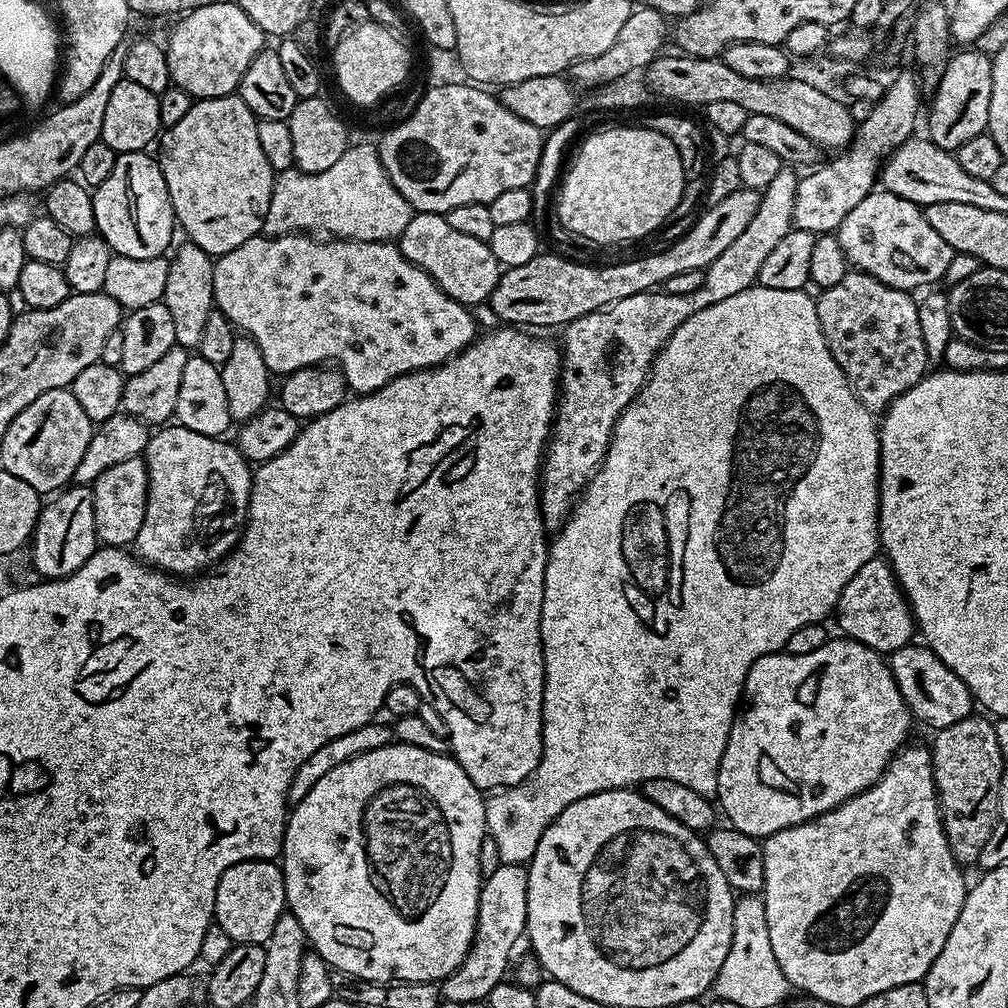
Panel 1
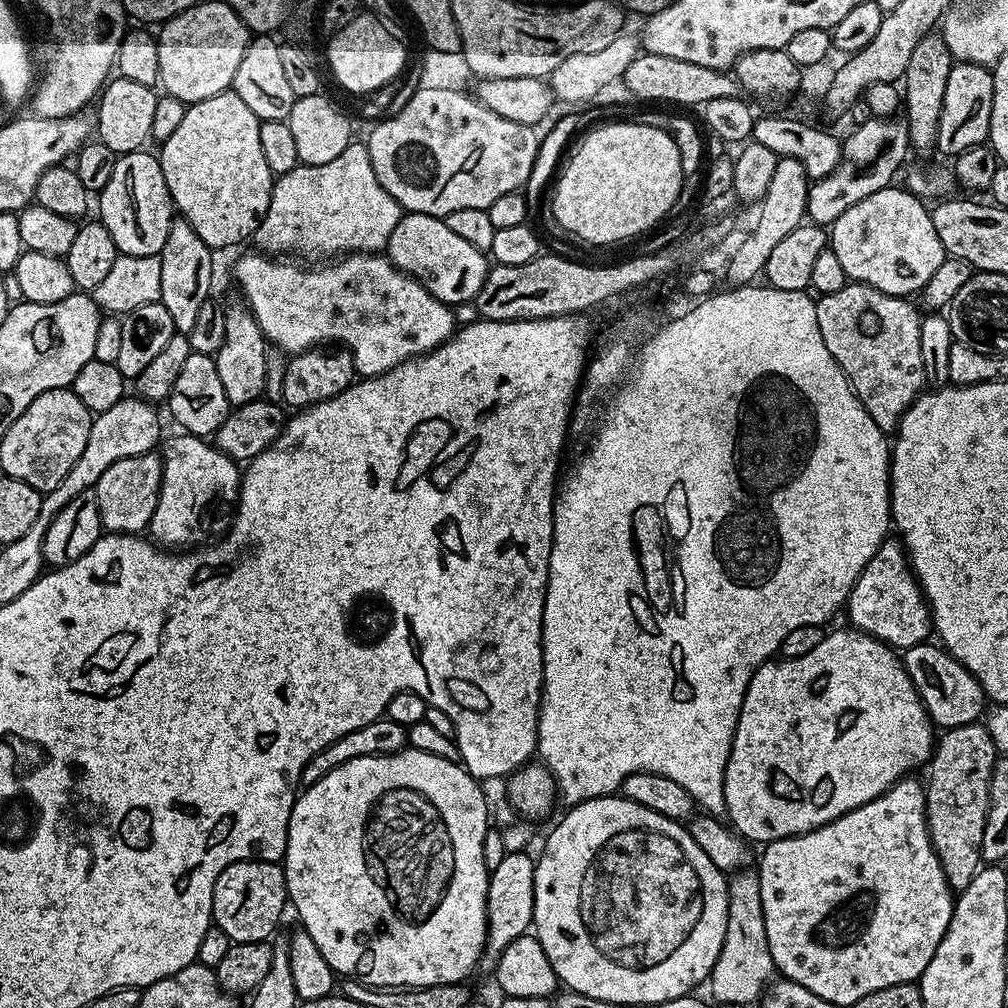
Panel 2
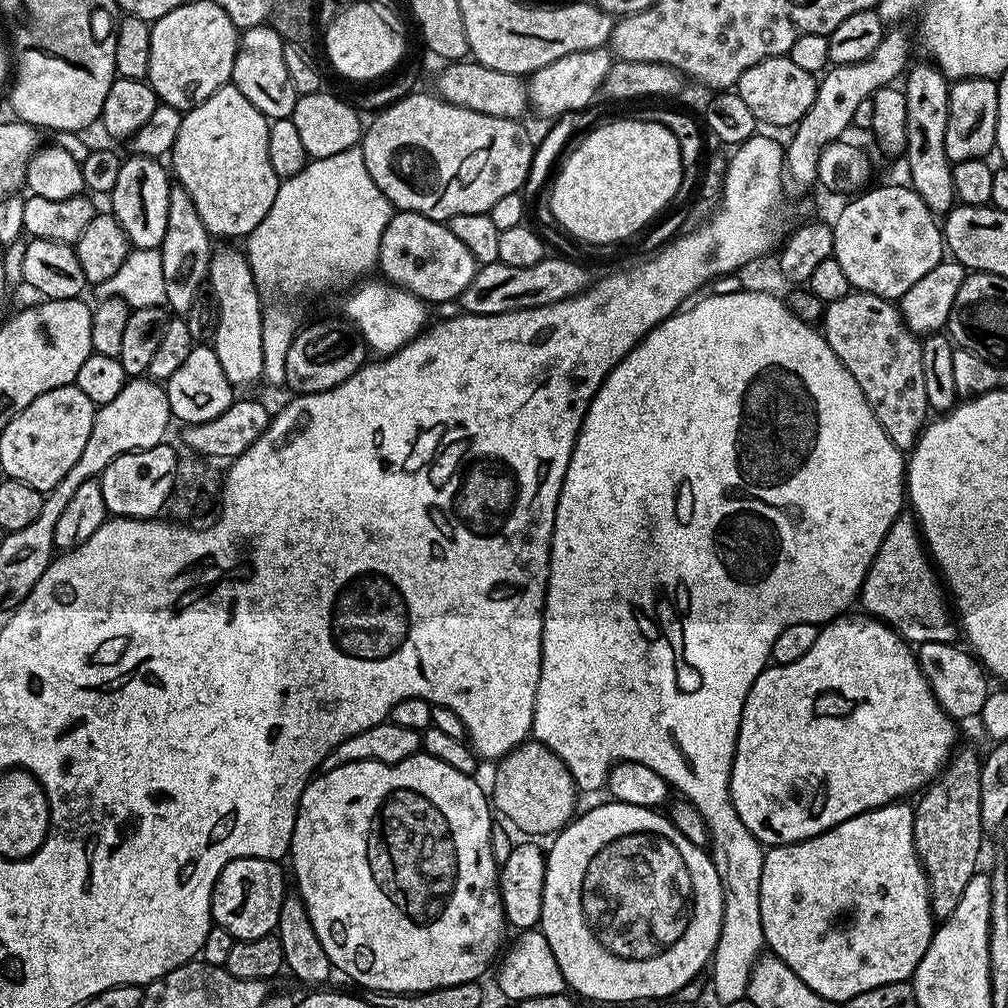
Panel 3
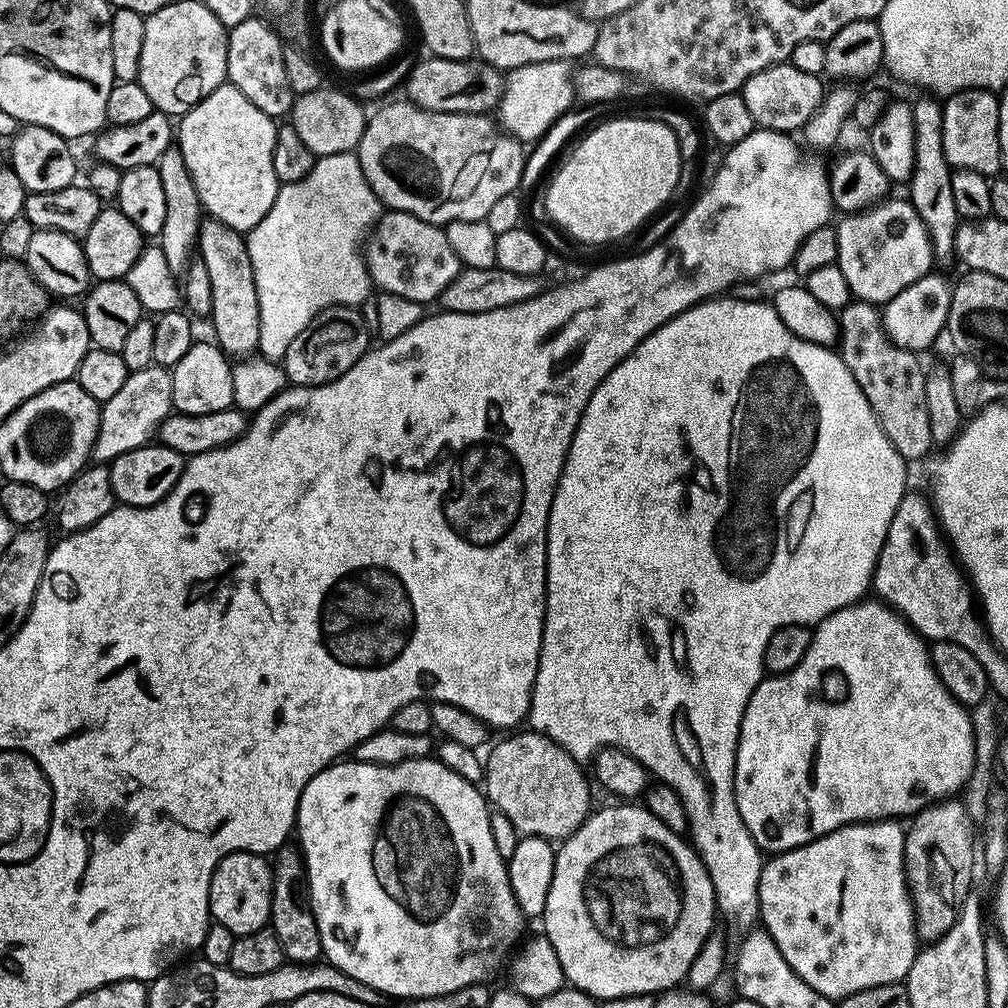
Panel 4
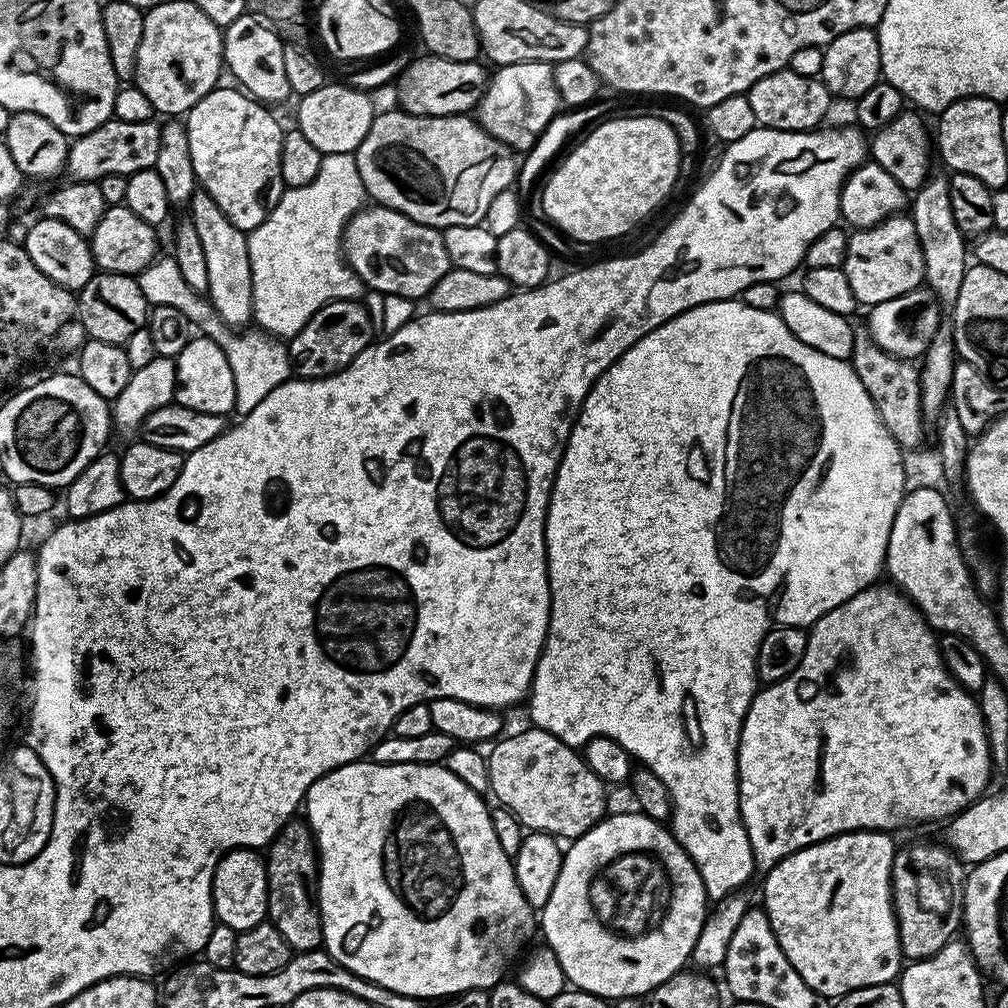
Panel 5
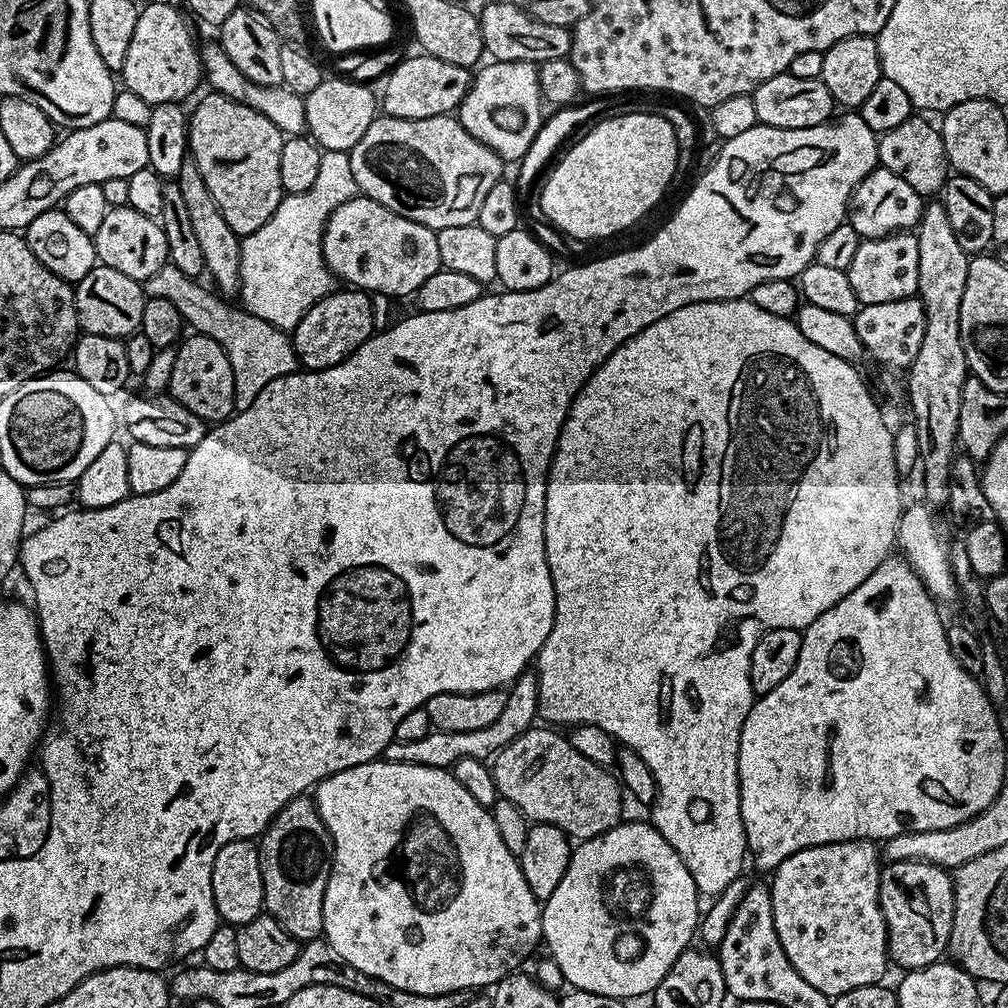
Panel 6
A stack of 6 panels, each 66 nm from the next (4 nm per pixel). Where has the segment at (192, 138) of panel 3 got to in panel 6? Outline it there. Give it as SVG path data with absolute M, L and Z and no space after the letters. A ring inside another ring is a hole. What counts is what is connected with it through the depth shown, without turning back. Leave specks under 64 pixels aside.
M208 94L196 109L191 109L188 122L191 159L195 160L202 178L206 178L206 186L210 186L210 194L214 194L214 202L218 202L226 222L230 222L236 235L241 238L258 230L258 226L267 222L280 205L282 189L278 174L278 158L282 158L285 139L284 133L278 130L278 126L274 126L274 122L270 122L270 118L225 96Z

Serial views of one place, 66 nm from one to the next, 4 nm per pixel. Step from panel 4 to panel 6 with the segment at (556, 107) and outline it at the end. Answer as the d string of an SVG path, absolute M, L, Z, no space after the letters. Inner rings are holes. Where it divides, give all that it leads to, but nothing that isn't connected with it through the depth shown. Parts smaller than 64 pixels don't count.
M497 60L485 63L473 75L470 90L458 109L458 119L466 131L474 134L478 142L490 146L501 160L519 162L530 150L540 129L540 108L542 97L537 65L525 60Z

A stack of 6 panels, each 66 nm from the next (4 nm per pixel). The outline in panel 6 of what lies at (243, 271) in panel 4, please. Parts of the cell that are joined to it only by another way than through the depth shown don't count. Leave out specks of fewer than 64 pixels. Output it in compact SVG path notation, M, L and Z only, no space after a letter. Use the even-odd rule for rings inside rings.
M189 158L186 162L182 162L178 183L182 190L182 202L186 206L186 214L190 217L190 226L202 246L204 266L207 275L209 277L212 275L211 283L215 291L224 298L235 297L240 291L241 237L236 235L230 222L226 222L218 202L214 202L214 194L210 194L210 186L206 186L206 178L202 178L195 160Z

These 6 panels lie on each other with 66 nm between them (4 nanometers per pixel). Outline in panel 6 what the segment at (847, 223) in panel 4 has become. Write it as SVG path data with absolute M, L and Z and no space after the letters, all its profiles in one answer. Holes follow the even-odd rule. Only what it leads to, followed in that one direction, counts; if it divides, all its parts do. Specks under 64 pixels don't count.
M897 231L884 237L861 239L858 250L854 254L854 262L848 267L850 286L854 294L858 294L861 305L872 303L898 302L899 299L915 297L918 286L918 242L911 231Z

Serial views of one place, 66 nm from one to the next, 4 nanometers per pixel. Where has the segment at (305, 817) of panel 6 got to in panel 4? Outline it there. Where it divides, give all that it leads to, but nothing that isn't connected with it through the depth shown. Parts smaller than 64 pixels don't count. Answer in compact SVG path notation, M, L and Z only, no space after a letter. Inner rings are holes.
M285 846L275 853L272 864L272 919L270 927L278 934L278 942L282 942L285 961L293 964L314 964L324 956L322 934L318 934L318 922L312 913L312 904L308 901L308 875L304 872L304 858L296 846Z

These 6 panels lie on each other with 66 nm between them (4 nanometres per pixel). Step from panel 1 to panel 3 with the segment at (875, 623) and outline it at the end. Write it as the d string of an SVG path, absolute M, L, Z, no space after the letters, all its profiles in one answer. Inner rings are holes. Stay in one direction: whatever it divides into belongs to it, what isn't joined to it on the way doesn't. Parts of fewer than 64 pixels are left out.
M901 518L892 523L862 582L858 604L873 620L881 620L909 645L919 646L926 642L951 644L957 639L958 628L945 589L934 571L915 519Z

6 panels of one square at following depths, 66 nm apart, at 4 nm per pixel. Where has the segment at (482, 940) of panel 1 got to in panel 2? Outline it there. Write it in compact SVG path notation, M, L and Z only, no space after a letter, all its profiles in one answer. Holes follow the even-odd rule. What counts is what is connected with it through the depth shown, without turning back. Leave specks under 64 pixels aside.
M527 851L523 852L508 852L506 858L502 858L502 862L498 866L498 870L494 870L488 877L488 943L486 945L486 955L483 957L483 967L488 967L488 970L495 969L497 960L501 956L510 942L514 942L518 937L525 935L532 928L532 915L534 914L534 870L536 869L536 860L533 857L528 857Z

